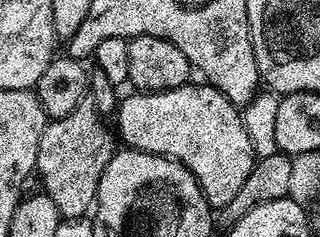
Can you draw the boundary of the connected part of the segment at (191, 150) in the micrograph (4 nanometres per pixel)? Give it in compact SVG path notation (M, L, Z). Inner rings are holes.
M205 82L194 83L163 92L138 90L135 96L123 95L117 101L116 136L125 147L179 160L196 178L211 209L221 210L252 174L256 153L236 105L220 89Z

